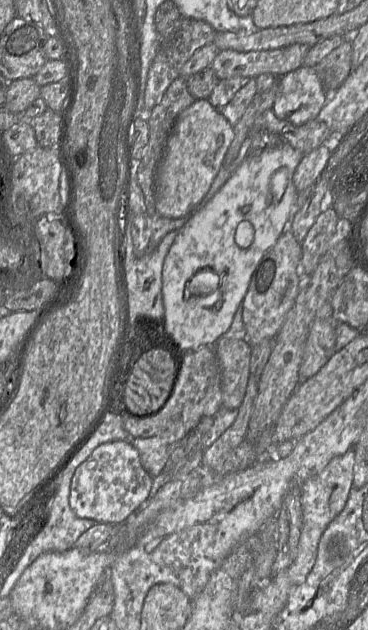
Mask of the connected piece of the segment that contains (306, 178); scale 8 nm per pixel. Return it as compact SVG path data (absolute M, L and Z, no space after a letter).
M325 145L304 154L293 174L293 184L298 192L311 188L325 169L331 156Z

